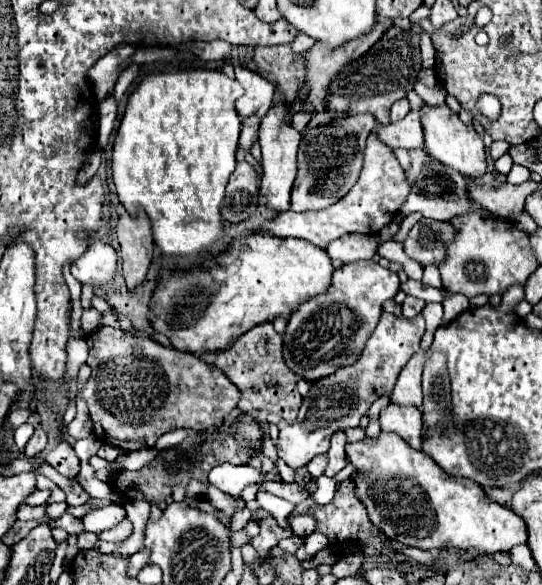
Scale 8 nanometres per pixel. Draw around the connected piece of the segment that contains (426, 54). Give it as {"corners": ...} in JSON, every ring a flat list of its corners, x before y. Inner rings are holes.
{"corners":[[419,32,419,42,421,42,421,66,431,68,435,64,435,48,431,44,431,38,427,32]]}

